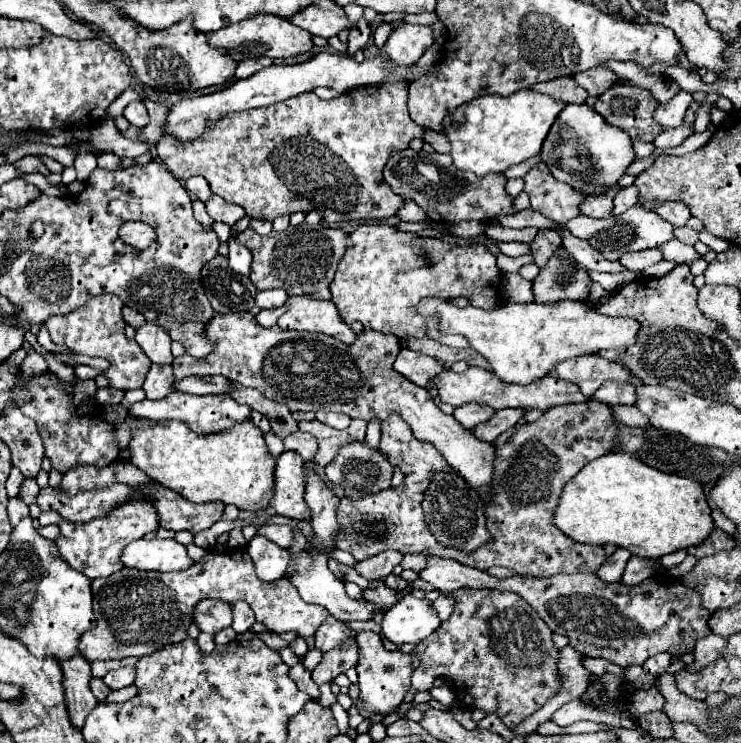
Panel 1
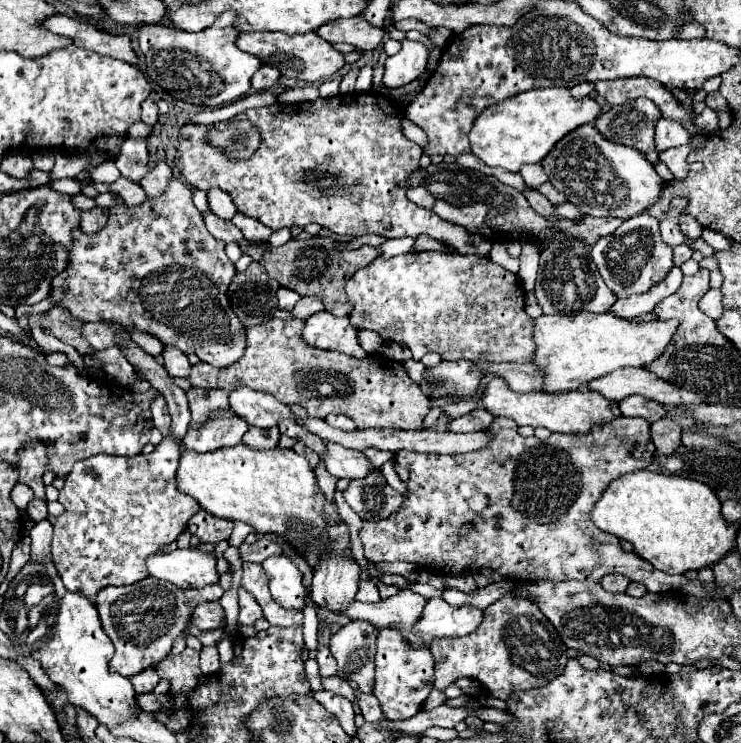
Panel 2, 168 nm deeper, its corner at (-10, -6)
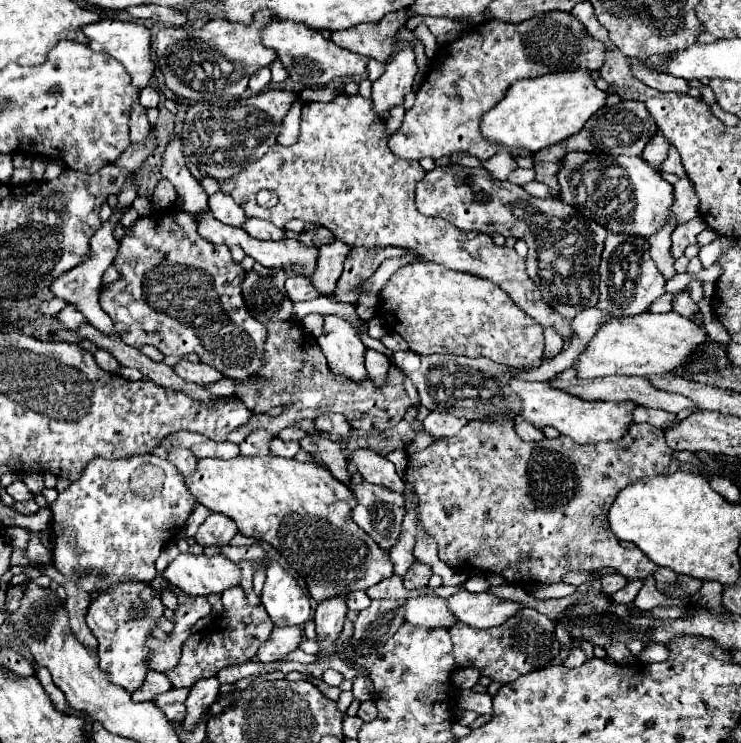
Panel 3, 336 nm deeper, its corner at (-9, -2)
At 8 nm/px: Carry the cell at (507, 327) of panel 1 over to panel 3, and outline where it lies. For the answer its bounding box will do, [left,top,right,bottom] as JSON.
[574,313,706,379]

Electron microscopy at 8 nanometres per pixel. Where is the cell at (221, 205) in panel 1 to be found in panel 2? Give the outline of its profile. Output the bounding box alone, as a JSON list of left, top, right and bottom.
[231,213,273,241]

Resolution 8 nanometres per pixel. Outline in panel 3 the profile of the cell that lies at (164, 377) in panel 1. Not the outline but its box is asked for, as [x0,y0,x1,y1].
[168,447,198,477]

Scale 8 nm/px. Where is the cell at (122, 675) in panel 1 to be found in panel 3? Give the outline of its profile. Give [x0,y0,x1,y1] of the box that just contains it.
[132,671,172,701]

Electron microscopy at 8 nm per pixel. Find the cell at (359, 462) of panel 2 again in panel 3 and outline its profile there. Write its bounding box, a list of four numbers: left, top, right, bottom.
[352,449,404,493]

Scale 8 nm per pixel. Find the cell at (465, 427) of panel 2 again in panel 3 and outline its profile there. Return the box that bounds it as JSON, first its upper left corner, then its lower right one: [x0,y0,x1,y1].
[424,413,468,437]

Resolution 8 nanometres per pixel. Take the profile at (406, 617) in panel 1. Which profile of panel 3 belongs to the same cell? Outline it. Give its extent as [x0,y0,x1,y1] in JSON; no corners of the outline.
[448,589,524,629]

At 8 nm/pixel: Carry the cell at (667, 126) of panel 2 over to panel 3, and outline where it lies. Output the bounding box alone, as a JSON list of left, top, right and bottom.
[642,133,670,171]

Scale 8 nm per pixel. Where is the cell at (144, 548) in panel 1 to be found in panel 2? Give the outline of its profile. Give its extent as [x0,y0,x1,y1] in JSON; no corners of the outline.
[145,549,219,587]

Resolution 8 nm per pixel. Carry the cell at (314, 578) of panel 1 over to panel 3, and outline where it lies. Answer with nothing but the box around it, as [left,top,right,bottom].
[404,595,456,627]

